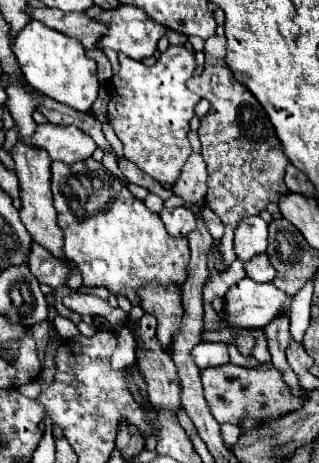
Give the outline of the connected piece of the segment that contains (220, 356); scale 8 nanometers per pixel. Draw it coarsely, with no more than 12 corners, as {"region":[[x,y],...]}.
{"region":[[201,342],[191,350],[199,370],[229,362],[227,344]]}

